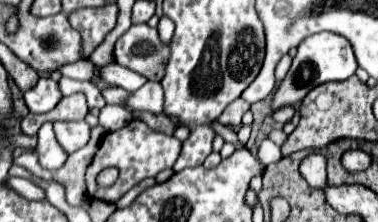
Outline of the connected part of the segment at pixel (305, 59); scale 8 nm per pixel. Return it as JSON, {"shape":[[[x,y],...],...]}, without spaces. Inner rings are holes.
{"shape":[[[315,33],[301,41],[297,47],[297,55],[293,57],[293,63],[285,75],[285,79],[279,83],[279,87],[273,93],[271,99],[271,113],[281,109],[281,107],[295,107],[299,105],[305,95],[321,83],[327,81],[343,81],[349,79],[357,69],[357,61],[353,57],[353,49],[349,43],[345,43],[345,37],[333,35],[333,33]]]}

